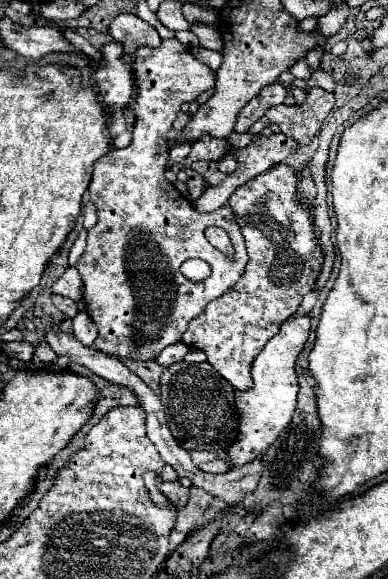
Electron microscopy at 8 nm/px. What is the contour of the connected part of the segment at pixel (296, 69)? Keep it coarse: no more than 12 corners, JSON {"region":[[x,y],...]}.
{"region":[[298,59],[290,73],[296,79],[310,79],[304,59]]}

